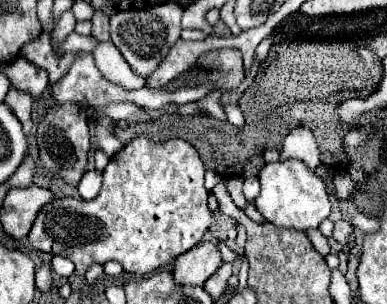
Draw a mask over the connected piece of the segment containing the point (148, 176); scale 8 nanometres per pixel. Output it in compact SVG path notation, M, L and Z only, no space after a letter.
M138 135L110 159L108 167L104 169L102 189L96 199L82 201L66 197L48 203L40 209L28 241L38 251L70 259L76 265L78 277L84 277L94 263L104 265L108 261L118 261L128 275L144 277L198 245L212 225L216 225L216 217L208 209L208 191L204 189L204 165L198 157L198 151L182 139L154 143L148 137Z

